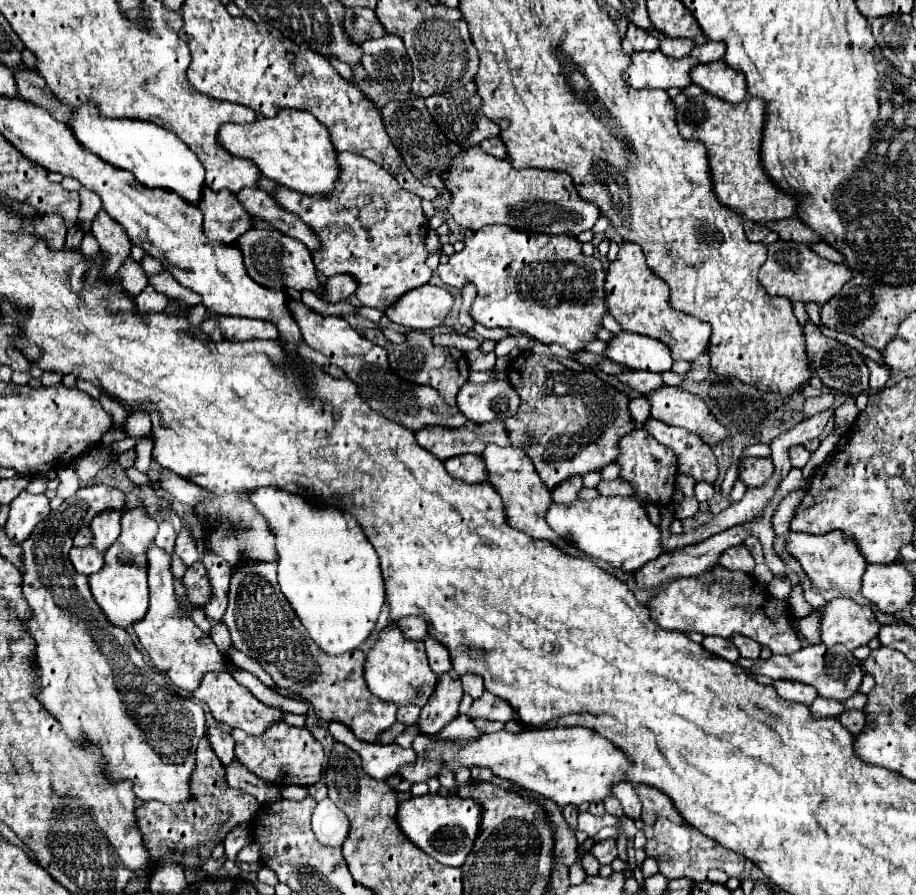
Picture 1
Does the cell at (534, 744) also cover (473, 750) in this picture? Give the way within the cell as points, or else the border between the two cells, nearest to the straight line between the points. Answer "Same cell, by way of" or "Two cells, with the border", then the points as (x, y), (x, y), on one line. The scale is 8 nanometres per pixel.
Same cell, by way of (484, 748)

